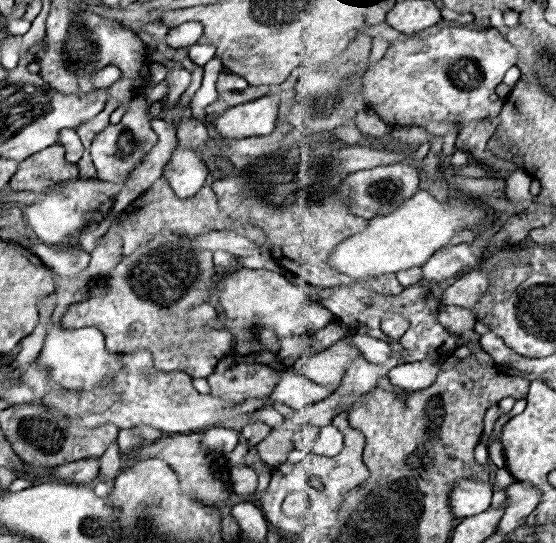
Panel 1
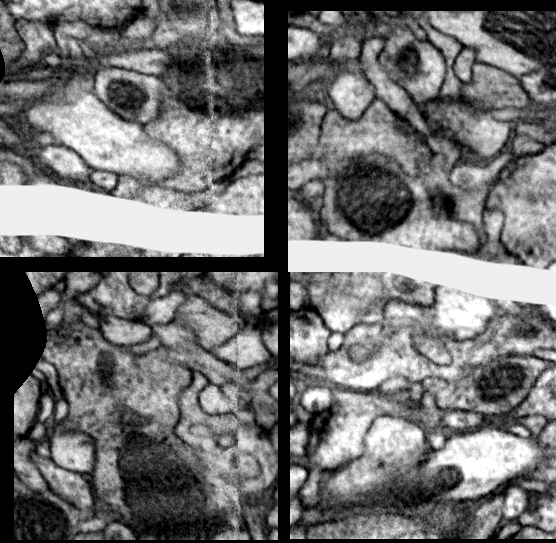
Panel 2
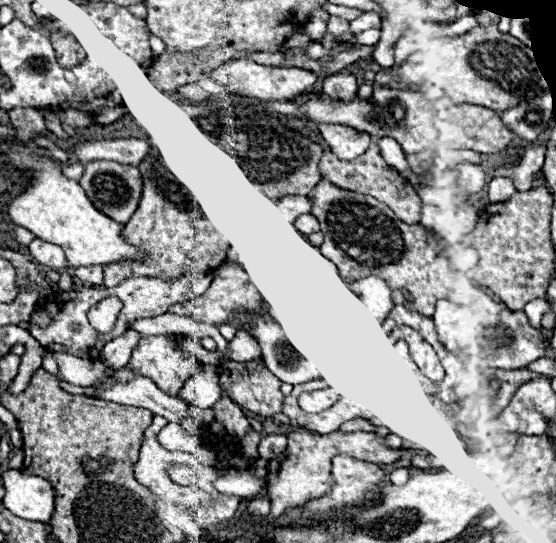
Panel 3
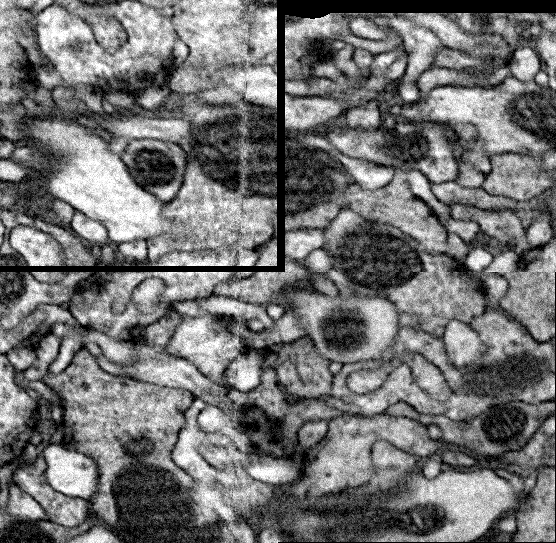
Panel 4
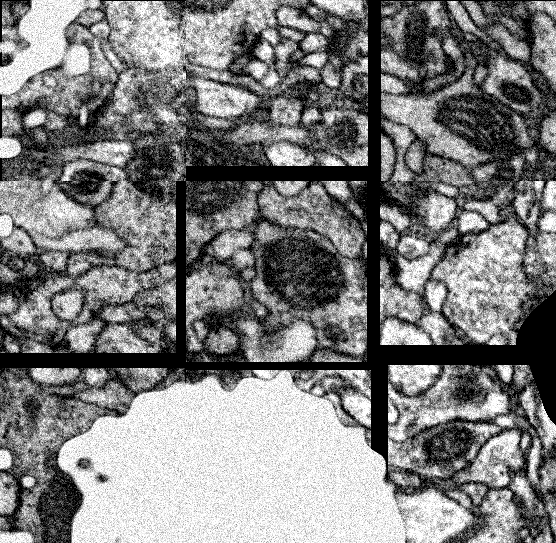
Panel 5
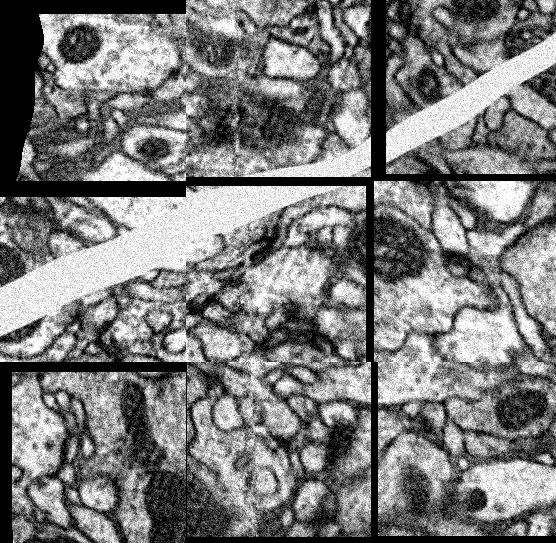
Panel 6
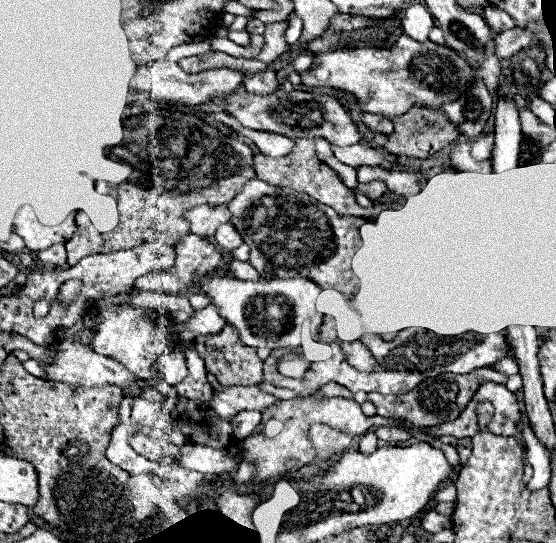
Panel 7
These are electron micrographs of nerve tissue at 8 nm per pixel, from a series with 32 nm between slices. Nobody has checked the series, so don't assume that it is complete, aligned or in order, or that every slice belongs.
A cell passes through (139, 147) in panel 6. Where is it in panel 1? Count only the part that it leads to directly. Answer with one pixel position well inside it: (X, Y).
(380, 190)

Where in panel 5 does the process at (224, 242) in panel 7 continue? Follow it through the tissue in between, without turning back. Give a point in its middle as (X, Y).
(243, 260)

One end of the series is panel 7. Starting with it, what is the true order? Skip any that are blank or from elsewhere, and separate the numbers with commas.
7, 4, 3, 5, 2, 1, 6

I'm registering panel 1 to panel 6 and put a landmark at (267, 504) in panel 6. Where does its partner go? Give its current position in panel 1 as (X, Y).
(292, 525)

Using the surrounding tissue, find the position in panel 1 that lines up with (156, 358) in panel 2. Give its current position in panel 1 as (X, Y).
(383, 400)

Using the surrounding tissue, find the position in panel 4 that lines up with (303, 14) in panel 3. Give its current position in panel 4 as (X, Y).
(329, 46)

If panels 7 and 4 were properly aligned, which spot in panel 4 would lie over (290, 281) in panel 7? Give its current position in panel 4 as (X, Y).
(369, 298)

